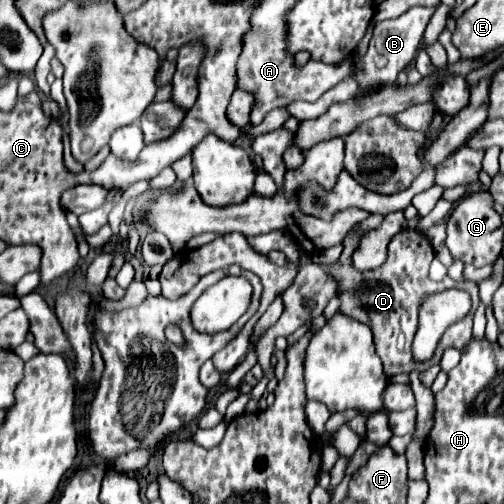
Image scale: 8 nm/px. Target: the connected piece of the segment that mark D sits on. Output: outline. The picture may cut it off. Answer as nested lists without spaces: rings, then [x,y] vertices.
[[[406,228],[392,238],[392,242],[388,246],[388,260],[380,268],[368,270],[368,272],[358,272],[352,268],[352,262],[350,262],[350,256],[352,256],[358,240],[360,240],[360,234],[350,232],[346,236],[344,252],[336,264],[328,266],[328,274],[340,280],[340,290],[338,290],[340,298],[342,298],[340,312],[344,312],[360,322],[366,322],[372,328],[374,340],[376,340],[376,350],[378,350],[378,356],[384,364],[384,374],[388,378],[392,378],[400,372],[410,374],[414,368],[418,372],[422,372],[422,370],[428,370],[430,366],[438,364],[442,358],[442,352],[448,346],[458,348],[458,350],[464,348],[464,344],[472,336],[472,312],[466,318],[462,318],[460,322],[452,324],[444,332],[444,336],[440,338],[440,346],[430,360],[424,360],[424,362],[414,360],[412,358],[412,340],[418,330],[418,310],[424,304],[426,294],[438,294],[448,288],[466,290],[472,296],[472,300],[476,302],[478,300],[478,284],[472,284],[468,280],[454,282],[450,278],[444,278],[440,282],[430,280],[428,278],[428,246],[432,246],[432,244],[424,234],[420,234],[412,228]]]

